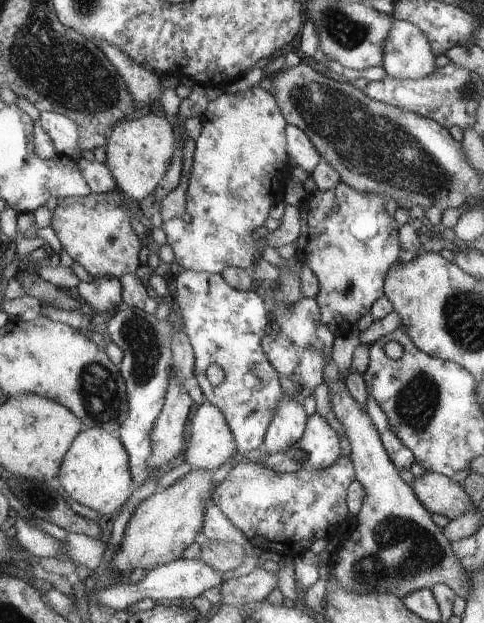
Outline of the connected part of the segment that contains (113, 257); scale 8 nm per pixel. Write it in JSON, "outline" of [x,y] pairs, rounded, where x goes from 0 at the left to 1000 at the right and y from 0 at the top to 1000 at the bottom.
{"outline":[[[236,305],[231,308],[221,310],[186,310],[182,315],[176,316],[136,316],[126,318],[118,324],[118,334],[110,337],[110,353],[105,356],[105,363],[110,369],[118,376],[118,382],[126,387],[128,401],[134,401],[138,408],[151,416],[153,421],[161,421],[171,430],[192,445],[209,445],[211,441],[236,441],[238,445],[250,445],[260,438],[279,438],[279,433],[287,430],[287,401],[291,401],[291,388],[287,388],[287,379],[275,372],[275,366],[271,366],[271,360],[267,360],[267,343],[262,343],[262,331],[277,334],[277,343],[281,343],[277,324],[291,323],[275,323],[267,319],[260,313],[254,313],[246,305]]]}

